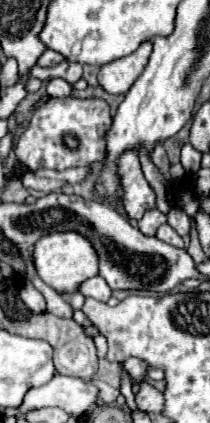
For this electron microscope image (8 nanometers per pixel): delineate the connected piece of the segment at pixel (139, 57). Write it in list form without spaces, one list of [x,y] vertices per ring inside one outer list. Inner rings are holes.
[[[144,42],[130,56],[108,62],[98,72],[98,82],[108,94],[126,94],[134,80],[142,74],[152,54],[152,42]]]

